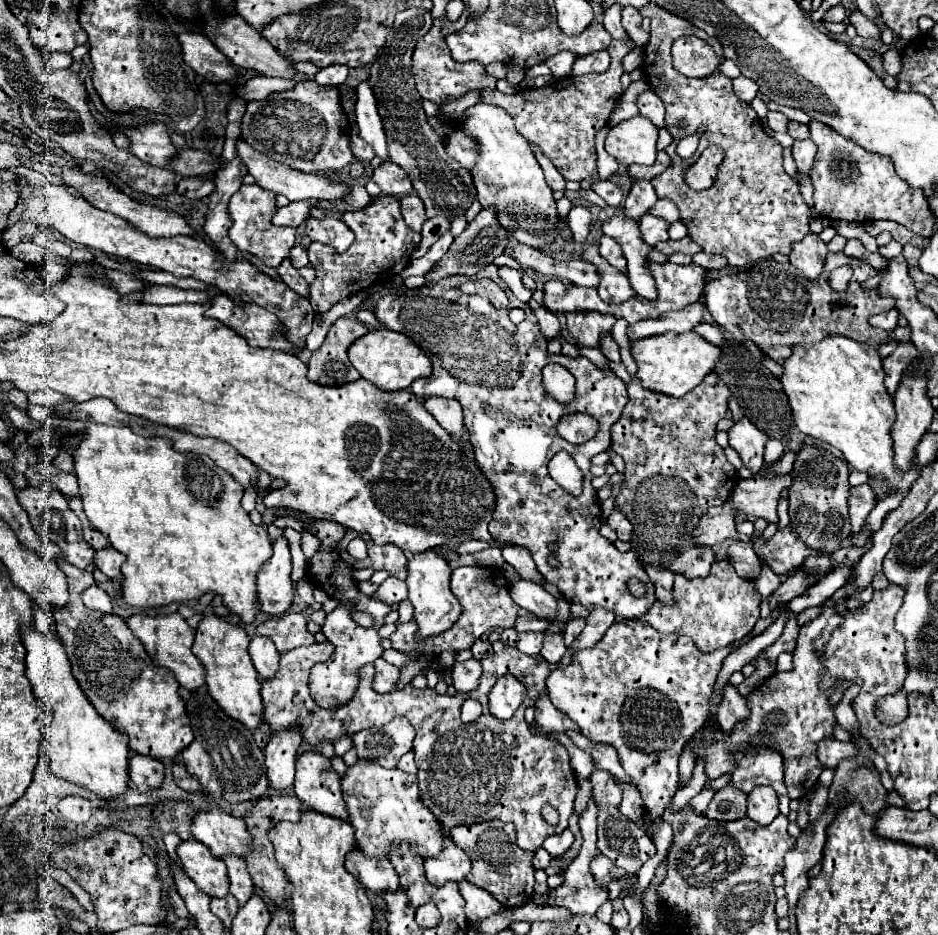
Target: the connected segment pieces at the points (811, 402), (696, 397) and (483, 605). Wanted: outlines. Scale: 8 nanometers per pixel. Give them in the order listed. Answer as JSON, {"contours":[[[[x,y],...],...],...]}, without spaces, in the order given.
{"contours":[[[[832,335],[818,345],[794,345],[792,355],[782,363],[780,385],[788,395],[792,419],[796,427],[844,453],[850,467],[868,475],[884,475],[892,487],[890,493],[908,491],[918,479],[918,469],[912,465],[906,473],[894,467],[894,451],[890,427],[896,419],[894,401],[884,387],[882,359],[870,345],[848,337]]],[[[708,373],[696,389],[678,399],[646,391],[634,377],[628,397],[622,417],[610,429],[612,449],[626,463],[626,485],[614,509],[620,509],[632,523],[630,543],[642,563],[664,565],[688,579],[706,577],[714,551],[690,547],[690,533],[710,507],[728,501],[738,483],[736,469],[716,443],[716,423],[726,417],[732,393],[716,373]]],[[[458,567],[452,571],[452,593],[460,599],[462,605],[462,615],[458,619],[458,623],[450,629],[444,631],[436,637],[430,639],[416,639],[417,623],[414,619],[408,623],[396,623],[398,629],[392,633],[390,641],[392,641],[392,649],[402,651],[406,655],[410,653],[424,653],[426,657],[438,657],[442,651],[462,651],[462,649],[470,649],[472,643],[486,633],[486,629],[490,627],[500,627],[500,629],[508,629],[514,627],[516,623],[516,611],[518,605],[512,601],[510,597],[510,583],[504,579],[504,575],[500,571],[494,571],[492,568],[485,567]]]]}

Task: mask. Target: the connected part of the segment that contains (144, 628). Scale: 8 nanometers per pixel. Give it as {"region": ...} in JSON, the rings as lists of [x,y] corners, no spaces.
{"region":[[[172,613],[172,615],[162,615],[162,617],[144,617],[144,615],[134,615],[128,621],[128,627],[132,629],[132,633],[142,641],[142,645],[146,647],[148,655],[152,657],[152,661],[160,667],[170,669],[180,687],[184,687],[186,691],[194,693],[196,689],[200,689],[206,681],[204,681],[204,667],[202,663],[196,659],[196,655],[192,653],[192,643],[194,643],[194,629],[182,619],[180,613]]]}

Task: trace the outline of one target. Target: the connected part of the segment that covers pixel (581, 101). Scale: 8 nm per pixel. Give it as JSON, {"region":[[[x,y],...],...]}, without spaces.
{"region":[[[612,41],[612,63],[606,73],[596,75],[580,75],[580,77],[566,77],[558,79],[556,83],[552,81],[550,85],[542,89],[522,89],[516,91],[514,95],[504,95],[496,89],[486,89],[482,91],[482,101],[490,105],[498,105],[508,111],[508,115],[514,119],[516,129],[530,141],[536,143],[554,163],[554,167],[562,173],[564,179],[570,181],[582,181],[582,179],[592,179],[592,191],[600,195],[608,205],[616,207],[622,201],[622,191],[610,181],[610,179],[600,179],[596,173],[596,147],[594,147],[594,137],[596,133],[606,125],[612,109],[616,107],[620,95],[622,95],[622,85],[620,77],[624,73],[622,69],[622,57],[630,51],[630,43],[624,41]]]}

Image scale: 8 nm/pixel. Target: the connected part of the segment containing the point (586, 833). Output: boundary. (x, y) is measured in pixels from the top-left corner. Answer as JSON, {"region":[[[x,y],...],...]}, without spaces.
{"region":[[[594,799],[588,801],[588,807],[586,811],[580,815],[580,831],[582,831],[582,837],[584,837],[584,843],[580,847],[580,853],[578,857],[568,865],[566,873],[564,873],[564,885],[558,887],[558,889],[548,889],[546,895],[534,895],[532,897],[532,903],[544,907],[565,907],[570,911],[570,913],[578,913],[578,915],[594,915],[594,911],[608,899],[608,889],[606,885],[600,885],[600,881],[596,881],[592,877],[592,871],[590,871],[590,861],[592,857],[596,857],[600,854],[596,846],[597,842],[597,817],[598,817],[598,807],[594,803]]]}

